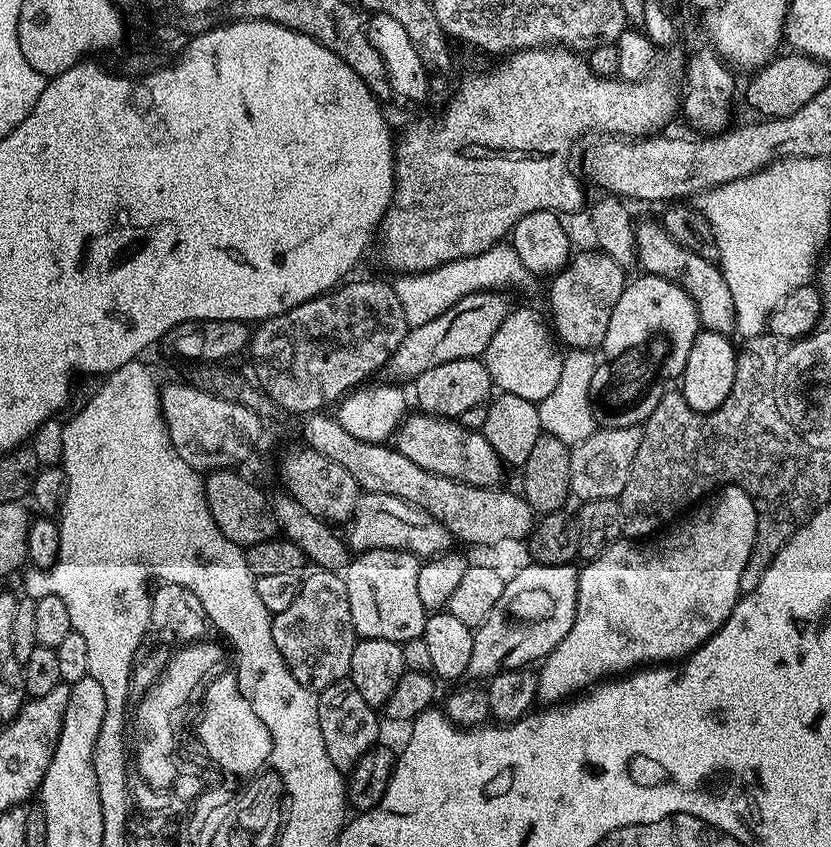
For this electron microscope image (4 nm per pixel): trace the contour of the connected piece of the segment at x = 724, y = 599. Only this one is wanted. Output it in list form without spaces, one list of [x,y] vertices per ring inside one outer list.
[[[733,484],[723,485],[719,490],[713,491],[704,502],[705,504],[701,508],[694,509],[695,507],[693,507],[687,513],[687,516],[689,515],[688,520],[677,519],[671,525],[671,527],[673,526],[672,529],[669,527],[667,531],[660,534],[665,534],[665,536],[657,535],[651,542],[633,542],[631,539],[621,538],[616,543],[609,544],[593,560],[587,561],[583,565],[585,568],[581,567],[579,569],[578,600],[576,602],[574,626],[570,626],[570,634],[566,634],[566,638],[562,638],[562,642],[558,642],[558,646],[554,646],[552,653],[549,656],[545,656],[539,665],[536,677],[536,681],[538,682],[538,690],[536,691],[537,701],[543,702],[548,706],[555,706],[565,698],[571,697],[573,694],[583,693],[585,690],[591,689],[593,686],[609,678],[616,678],[621,674],[627,674],[645,666],[664,666],[669,662],[676,662],[672,660],[677,660],[677,662],[683,661],[685,658],[691,656],[694,650],[701,648],[724,625],[726,618],[730,618],[734,606],[740,601],[742,595],[740,591],[742,570],[746,570],[746,562],[754,550],[758,514],[754,510],[754,502],[750,502],[750,494],[746,494],[746,490],[742,490]]]

